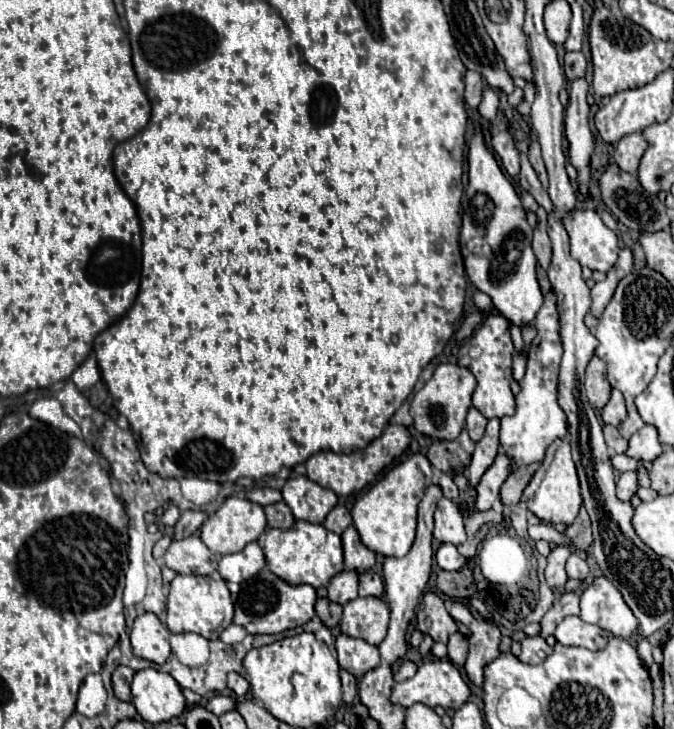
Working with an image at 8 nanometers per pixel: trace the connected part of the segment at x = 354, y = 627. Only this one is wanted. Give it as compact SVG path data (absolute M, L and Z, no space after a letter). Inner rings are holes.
M357 597L343 607L341 633L379 645L387 635L389 607L379 597Z

